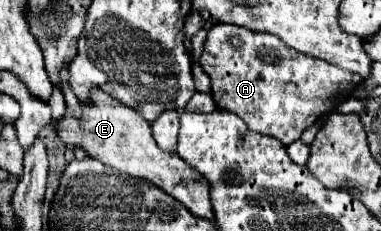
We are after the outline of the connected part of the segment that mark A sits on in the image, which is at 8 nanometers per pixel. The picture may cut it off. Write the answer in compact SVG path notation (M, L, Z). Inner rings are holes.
M219 22L209 28L205 50L201 56L201 68L211 78L211 94L219 110L237 114L247 124L249 130L277 138L283 146L289 146L291 142L299 140L303 130L315 124L321 116L333 112L337 104L345 102L361 82L357 74L345 72L329 62L299 54L297 50L283 46L283 42L273 34L251 32L251 30L243 30L241 26L227 26Z

